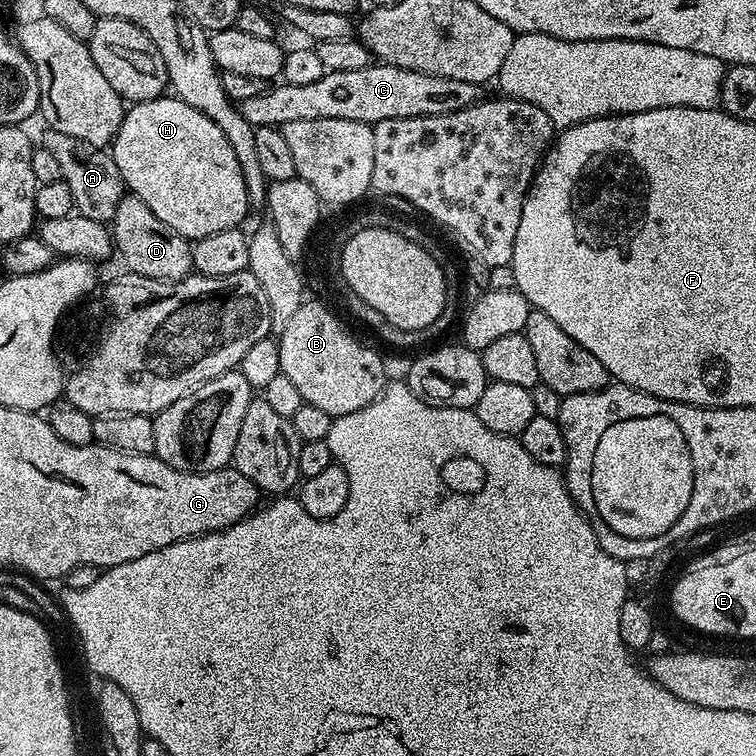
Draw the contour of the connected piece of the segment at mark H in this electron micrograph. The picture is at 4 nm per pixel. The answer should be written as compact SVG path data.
M172 94L157 100L133 103L110 145L125 189L142 198L170 230L189 242L218 234L218 230L241 227L250 215L242 166L234 158L234 146L206 114L194 110Z

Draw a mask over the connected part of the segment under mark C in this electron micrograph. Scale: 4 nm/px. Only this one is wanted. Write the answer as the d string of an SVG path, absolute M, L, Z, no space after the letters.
M373 62L362 70L342 70L341 72L325 72L318 82L309 82L306 86L277 83L265 87L258 98L246 98L239 101L240 113L256 128L283 126L286 122L306 122L318 118L342 118L363 124L377 124L386 118L418 118L419 116L441 116L454 114L458 110L468 108L481 99L481 89L470 82L458 82L458 78L438 78L434 74L422 74L414 70L399 68L393 64Z

